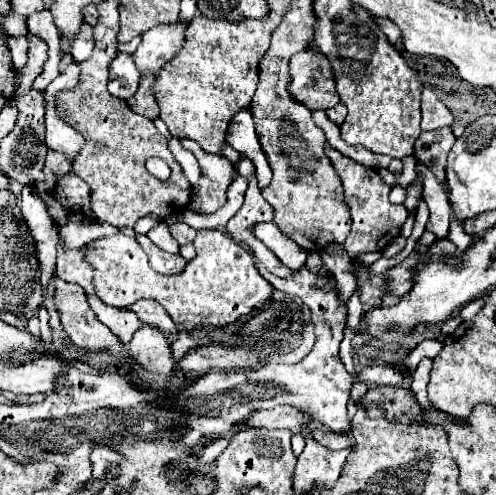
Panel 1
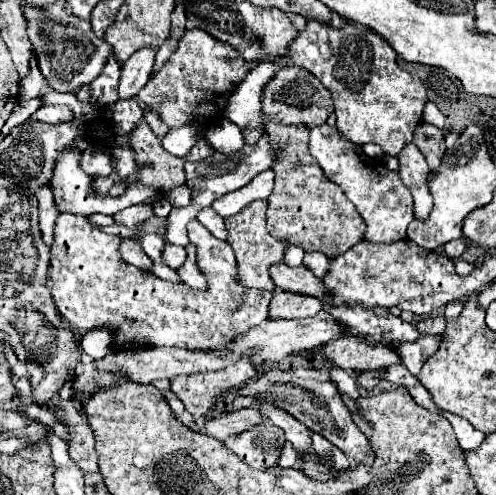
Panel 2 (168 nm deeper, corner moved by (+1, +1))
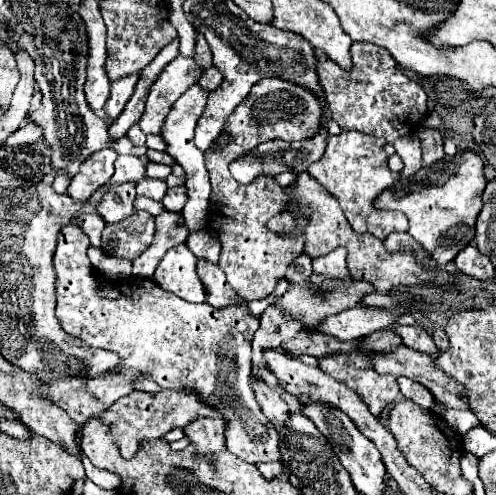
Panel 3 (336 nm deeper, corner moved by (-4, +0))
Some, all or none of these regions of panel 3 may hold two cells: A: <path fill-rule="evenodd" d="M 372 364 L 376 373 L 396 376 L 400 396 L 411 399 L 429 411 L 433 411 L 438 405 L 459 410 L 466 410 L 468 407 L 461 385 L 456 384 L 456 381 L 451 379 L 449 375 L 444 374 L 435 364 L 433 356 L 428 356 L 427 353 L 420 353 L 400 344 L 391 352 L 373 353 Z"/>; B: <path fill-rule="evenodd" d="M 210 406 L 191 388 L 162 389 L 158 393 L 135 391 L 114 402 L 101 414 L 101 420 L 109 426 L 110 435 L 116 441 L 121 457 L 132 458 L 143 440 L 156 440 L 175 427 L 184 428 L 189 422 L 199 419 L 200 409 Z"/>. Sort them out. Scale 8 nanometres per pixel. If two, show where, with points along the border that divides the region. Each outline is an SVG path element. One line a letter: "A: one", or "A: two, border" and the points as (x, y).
A: two, border (396, 377), (402, 375), (420, 382), (438, 404)
B: one

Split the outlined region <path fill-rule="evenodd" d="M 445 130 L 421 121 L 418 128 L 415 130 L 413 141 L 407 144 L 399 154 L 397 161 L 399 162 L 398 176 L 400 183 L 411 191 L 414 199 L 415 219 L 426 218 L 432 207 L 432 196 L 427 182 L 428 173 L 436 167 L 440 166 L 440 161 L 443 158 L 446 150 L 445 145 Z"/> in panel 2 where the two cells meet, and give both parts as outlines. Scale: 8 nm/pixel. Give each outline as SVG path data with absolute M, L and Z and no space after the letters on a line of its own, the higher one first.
M421 121L413 136L413 143L419 148L421 154L427 162L430 171L440 166L440 161L443 158L446 150L445 145L445 130Z
M413 141L396 157L399 162L400 183L411 191L414 199L415 219L426 218L432 207L432 196L427 182L430 172L427 162Z

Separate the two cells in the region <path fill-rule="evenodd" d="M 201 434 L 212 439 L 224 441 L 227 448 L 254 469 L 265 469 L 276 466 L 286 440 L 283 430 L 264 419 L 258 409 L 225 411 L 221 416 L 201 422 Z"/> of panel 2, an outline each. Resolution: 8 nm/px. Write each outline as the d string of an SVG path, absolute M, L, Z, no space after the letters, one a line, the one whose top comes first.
M242 409L225 411L221 416L201 422L201 434L212 439L225 441L227 437L236 436L262 421L258 409Z
M267 419L224 441L227 448L254 469L276 466L286 440L283 430Z

